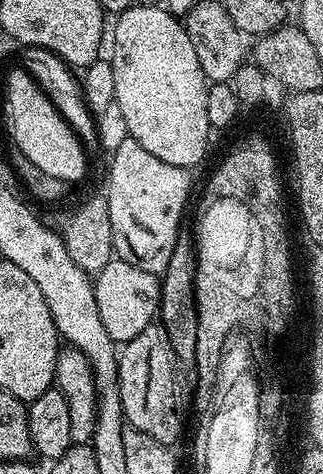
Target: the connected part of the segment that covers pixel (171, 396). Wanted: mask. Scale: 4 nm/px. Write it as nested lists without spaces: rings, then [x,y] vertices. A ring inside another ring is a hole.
[[[155,322],[140,330],[136,338],[121,345],[117,357],[120,402],[125,423],[136,430],[144,430],[144,434],[156,438],[156,442],[173,445],[173,440],[182,432],[182,420],[178,417],[180,376],[176,371],[168,334],[161,323]]]

